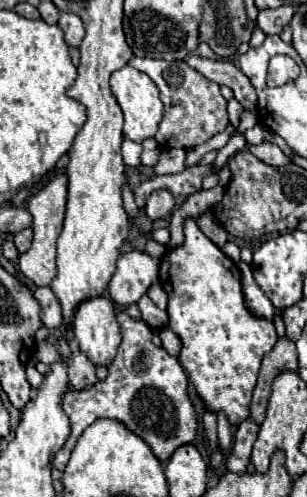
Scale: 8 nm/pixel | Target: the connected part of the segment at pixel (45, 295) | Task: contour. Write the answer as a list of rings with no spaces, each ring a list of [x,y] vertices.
[[[37,287],[33,297],[39,301],[41,305],[41,321],[47,329],[55,329],[61,325],[63,317],[61,317],[61,305],[57,301],[57,297],[53,295],[51,287]]]

